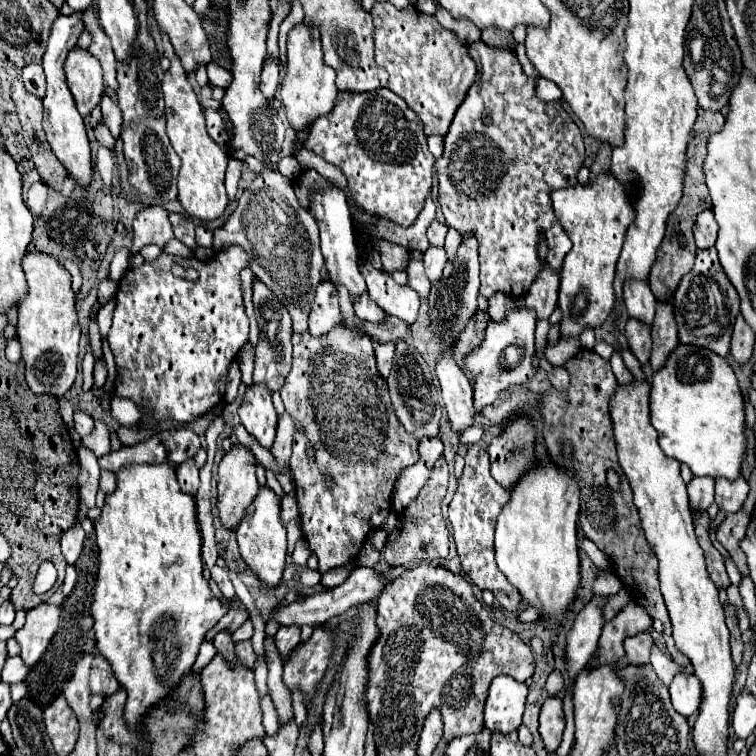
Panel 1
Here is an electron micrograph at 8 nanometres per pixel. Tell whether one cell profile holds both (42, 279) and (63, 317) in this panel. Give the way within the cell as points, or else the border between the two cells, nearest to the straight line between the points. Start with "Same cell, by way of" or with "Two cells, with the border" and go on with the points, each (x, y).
Same cell, by way of (51, 302)

